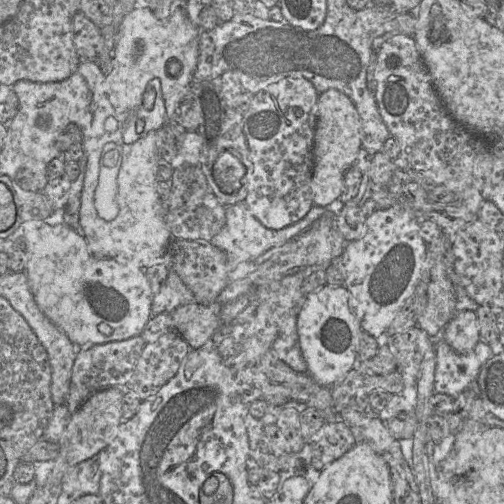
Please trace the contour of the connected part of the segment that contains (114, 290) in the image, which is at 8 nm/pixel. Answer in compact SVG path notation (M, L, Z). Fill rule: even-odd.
M29 220L24 222L21 226L22 234L25 239L25 253L27 256L27 263L25 273L28 278L29 286L34 296L35 302L43 314L59 329L61 329L73 344L77 345L94 345L104 344L113 341L122 341L131 337L140 335L144 330L147 322L152 317L152 300L154 294L152 293L150 283L146 277L145 271L133 264L125 264L122 261L107 260L94 256L88 249L87 242L83 236L80 236L73 228L66 224L50 225L42 220ZM100 323L106 323L112 329L109 335L101 333L98 329Z

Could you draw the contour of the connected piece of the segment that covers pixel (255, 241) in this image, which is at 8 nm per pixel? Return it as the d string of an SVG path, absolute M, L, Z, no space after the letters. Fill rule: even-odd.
M340 198L327 207L313 205L307 215L300 221L280 230L273 230L263 226L250 212L244 202L236 203L226 207L225 225L210 242L224 251L232 264L254 260L266 251L296 238L318 221L326 212L337 215L342 207L343 204Z

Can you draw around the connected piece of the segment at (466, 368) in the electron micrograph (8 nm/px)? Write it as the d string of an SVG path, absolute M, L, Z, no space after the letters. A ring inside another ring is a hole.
M442 332L439 338L433 338L433 345L436 351L434 390L436 393L447 394L455 399L476 381L482 366L493 355L492 347L481 338L474 349L467 354L459 354L453 350L442 337Z

